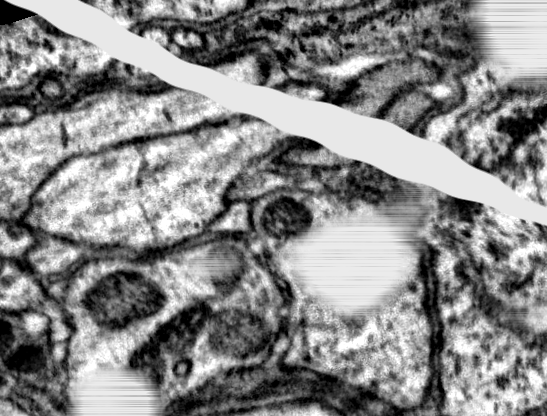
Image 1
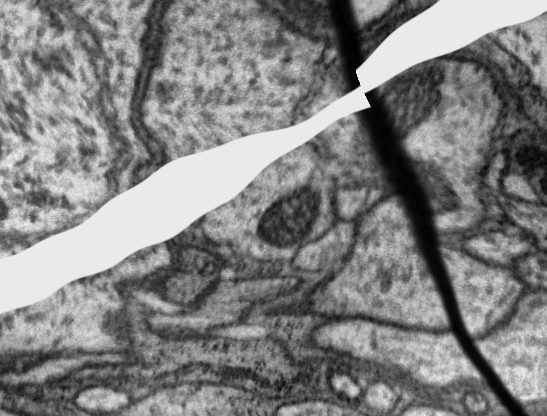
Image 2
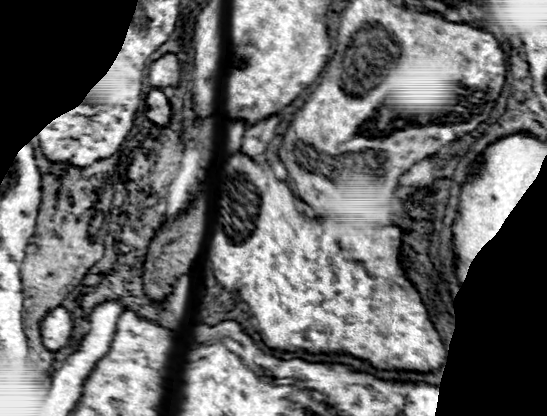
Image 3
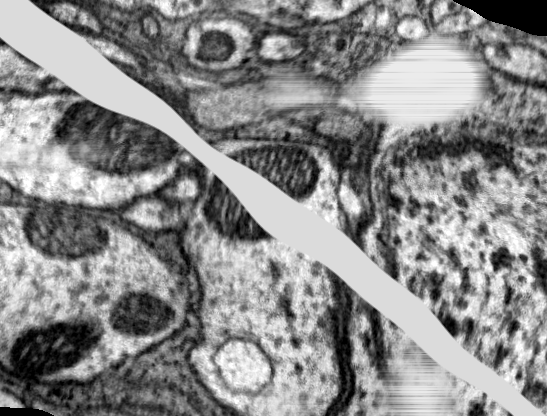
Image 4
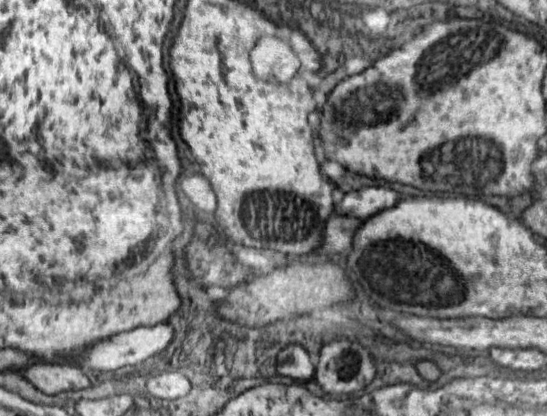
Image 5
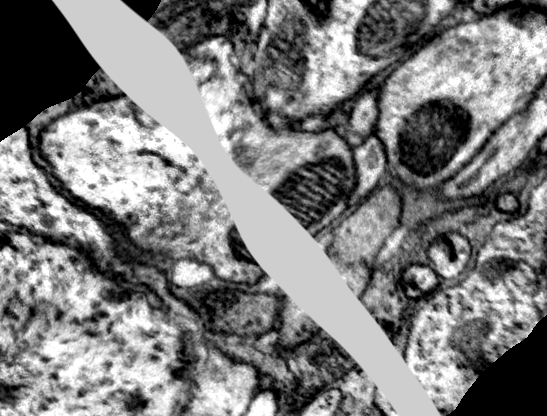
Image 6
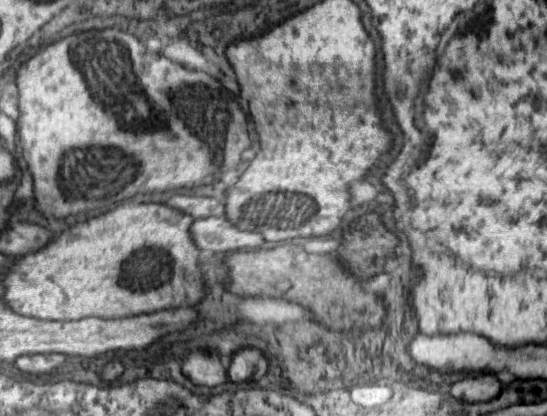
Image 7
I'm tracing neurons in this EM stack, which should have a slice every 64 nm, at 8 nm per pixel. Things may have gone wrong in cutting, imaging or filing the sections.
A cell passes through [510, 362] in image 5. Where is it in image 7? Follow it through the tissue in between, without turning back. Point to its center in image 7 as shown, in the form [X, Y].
[41, 363]

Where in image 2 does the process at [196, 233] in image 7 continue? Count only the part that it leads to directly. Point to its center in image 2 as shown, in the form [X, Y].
[338, 242]

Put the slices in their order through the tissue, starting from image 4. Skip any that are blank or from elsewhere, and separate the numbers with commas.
4, 5, 6, 7, 3, 2, 1

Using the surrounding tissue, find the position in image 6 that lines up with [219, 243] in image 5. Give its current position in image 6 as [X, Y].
[246, 291]

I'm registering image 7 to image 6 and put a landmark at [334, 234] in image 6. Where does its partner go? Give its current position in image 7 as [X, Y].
[283, 250]

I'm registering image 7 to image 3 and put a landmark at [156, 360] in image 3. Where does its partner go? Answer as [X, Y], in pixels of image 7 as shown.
[471, 288]

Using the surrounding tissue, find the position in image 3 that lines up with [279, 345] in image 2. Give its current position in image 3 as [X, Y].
[166, 178]

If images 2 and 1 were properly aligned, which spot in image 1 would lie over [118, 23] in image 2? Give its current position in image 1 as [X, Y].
[458, 336]

